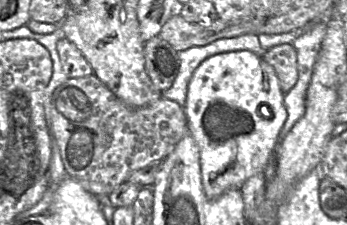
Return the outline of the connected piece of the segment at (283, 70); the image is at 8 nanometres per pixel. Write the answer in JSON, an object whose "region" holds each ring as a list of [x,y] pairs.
{"region":[[[291,44],[269,48],[262,58],[271,65],[279,79],[281,91],[286,94],[298,80],[297,52]]]}

